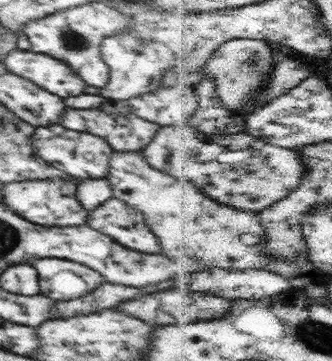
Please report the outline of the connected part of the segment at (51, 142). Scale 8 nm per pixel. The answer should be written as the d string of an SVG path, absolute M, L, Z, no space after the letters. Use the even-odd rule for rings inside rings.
M48 126L48 128L36 128L32 136L32 146L36 146L36 154L44 158L48 164L52 164L58 170L64 170L66 174L72 174L74 178L104 178L109 169L110 154L112 148L104 138L92 136L92 134L76 134L72 130L66 130L64 126Z

